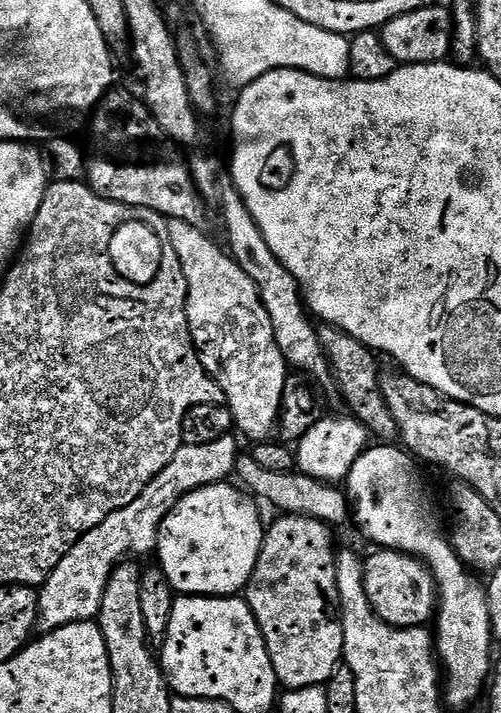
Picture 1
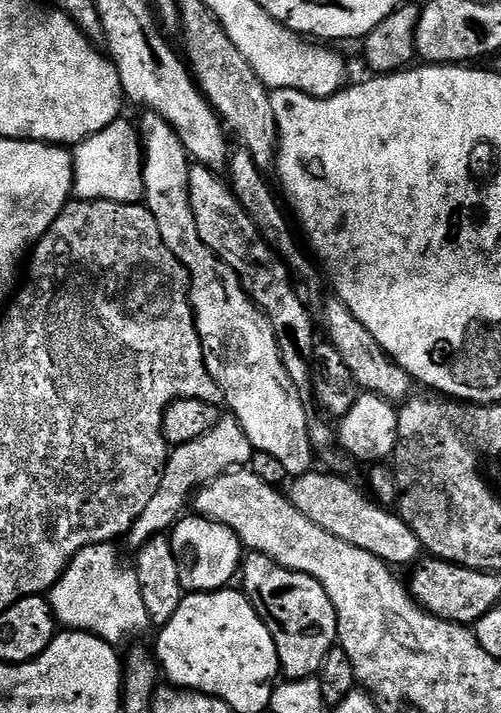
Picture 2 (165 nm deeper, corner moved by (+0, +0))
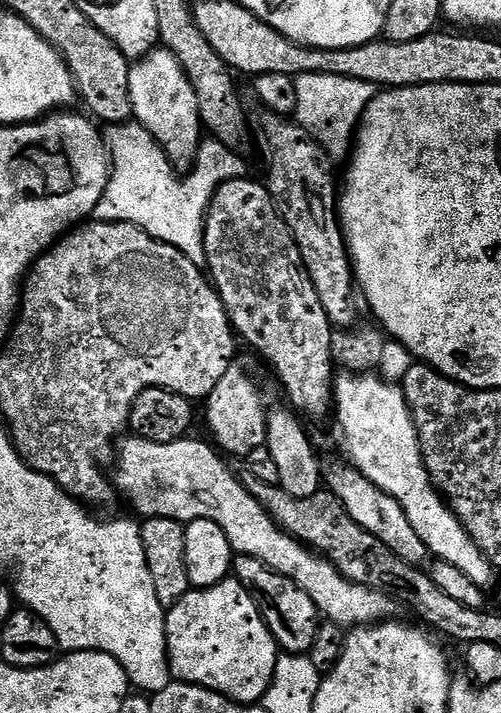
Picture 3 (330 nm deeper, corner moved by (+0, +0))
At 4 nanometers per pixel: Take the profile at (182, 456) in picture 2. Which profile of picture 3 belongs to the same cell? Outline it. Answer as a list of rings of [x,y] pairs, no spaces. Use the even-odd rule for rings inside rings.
[[[240,366],[226,370],[222,382],[218,382],[218,386],[214,386],[214,390],[206,398],[207,404],[208,409],[204,416],[208,419],[209,430],[212,431],[211,439],[221,453],[229,452],[232,456],[246,458],[254,450],[267,445],[269,405],[264,405],[263,394],[256,389],[255,382]]]

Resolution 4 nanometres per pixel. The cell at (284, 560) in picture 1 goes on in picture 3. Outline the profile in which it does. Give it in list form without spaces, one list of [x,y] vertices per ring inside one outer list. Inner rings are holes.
[[[237,555],[234,560],[234,579],[254,598],[266,626],[272,631],[277,645],[288,654],[307,654],[314,646],[322,617],[316,603],[290,578],[267,568],[258,558]]]

